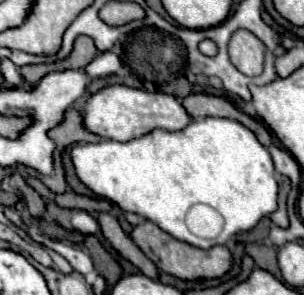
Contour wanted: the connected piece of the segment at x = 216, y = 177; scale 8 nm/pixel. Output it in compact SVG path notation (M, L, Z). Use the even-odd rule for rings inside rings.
M210 116L198 118L178 132L154 130L130 142L104 140L98 144L76 144L70 154L78 178L96 196L118 204L124 212L134 212L146 220L152 220L172 238L188 242L196 248L208 250L216 244L226 244L238 232L252 230L264 216L272 214L278 208L278 182L272 158L268 150L256 140L256 136L236 120L210 118ZM194 204L208 204L224 216L226 224L216 240L202 240L186 228L184 214Z

